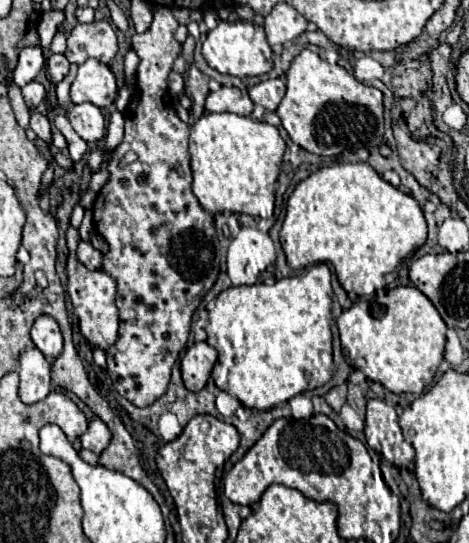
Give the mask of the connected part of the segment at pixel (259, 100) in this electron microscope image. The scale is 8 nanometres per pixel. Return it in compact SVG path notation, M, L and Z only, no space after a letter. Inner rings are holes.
M280 78L258 82L248 90L252 102L264 106L266 110L276 110L280 100L284 98L284 92L286 92L286 84Z

